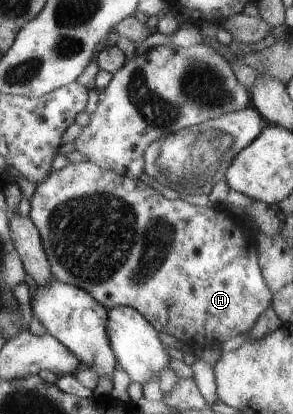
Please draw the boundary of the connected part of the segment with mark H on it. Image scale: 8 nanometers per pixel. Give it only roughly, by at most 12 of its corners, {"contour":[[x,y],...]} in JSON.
{"contour":[[69,163],[36,185],[50,271],[188,349],[270,309],[223,207]]}

